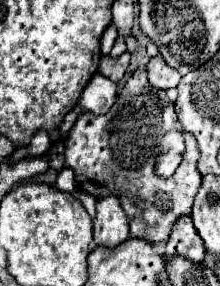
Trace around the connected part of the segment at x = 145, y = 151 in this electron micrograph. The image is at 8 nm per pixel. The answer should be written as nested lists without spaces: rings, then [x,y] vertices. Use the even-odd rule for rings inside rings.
[[[139,67],[117,95],[113,107],[105,115],[83,111],[65,141],[65,165],[75,171],[77,187],[97,199],[109,193],[119,195],[129,217],[131,237],[149,239],[151,243],[167,241],[177,219],[191,215],[191,205],[201,185],[201,175],[197,171],[199,149],[191,137],[185,141],[185,161],[181,161],[177,171],[171,177],[159,177],[155,173],[159,157],[157,139],[171,129],[181,129],[173,103],[167,99],[165,91],[149,85],[145,67]]]

